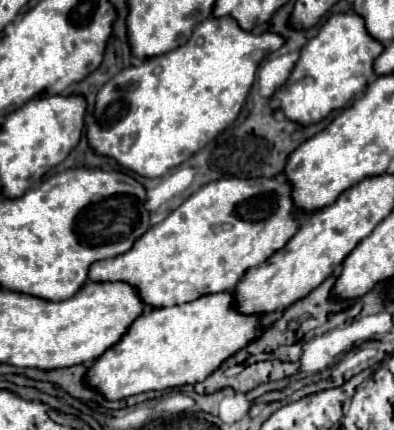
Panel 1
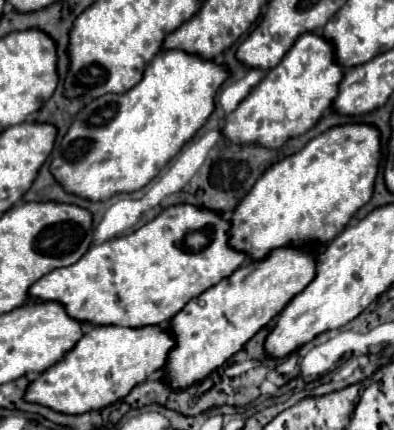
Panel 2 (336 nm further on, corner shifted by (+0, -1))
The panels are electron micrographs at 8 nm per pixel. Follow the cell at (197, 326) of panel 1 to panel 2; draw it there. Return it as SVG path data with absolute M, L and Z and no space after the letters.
M86 326L82 340L58 364L32 380L26 400L64 414L82 414L106 408L108 404L128 396L134 386L148 380L154 372L162 370L174 346L176 338L172 330L162 326Z

